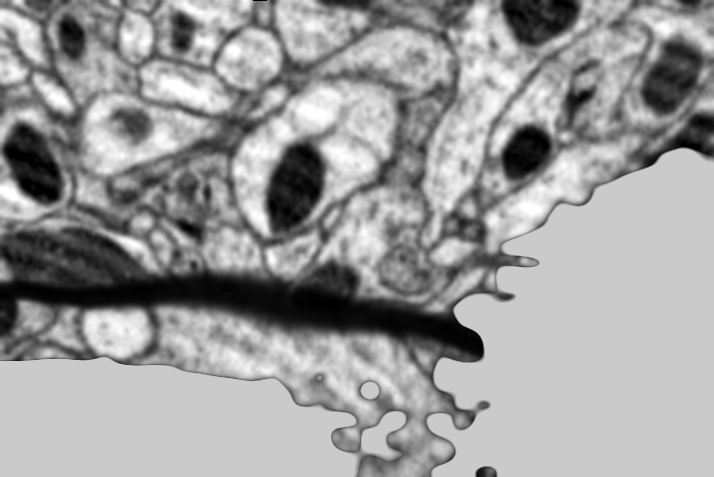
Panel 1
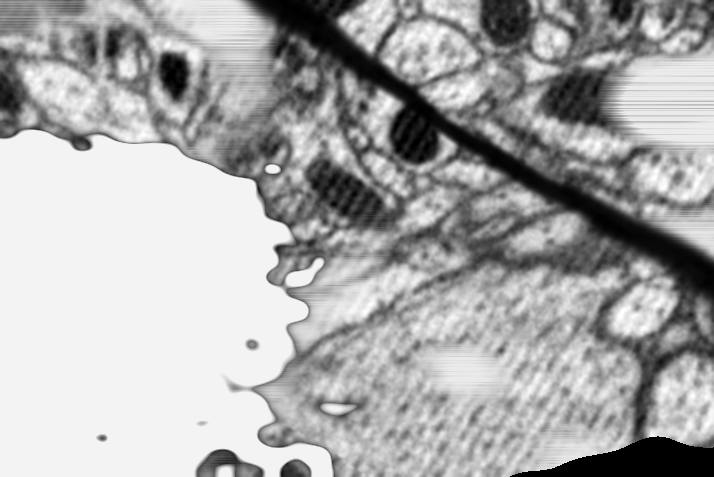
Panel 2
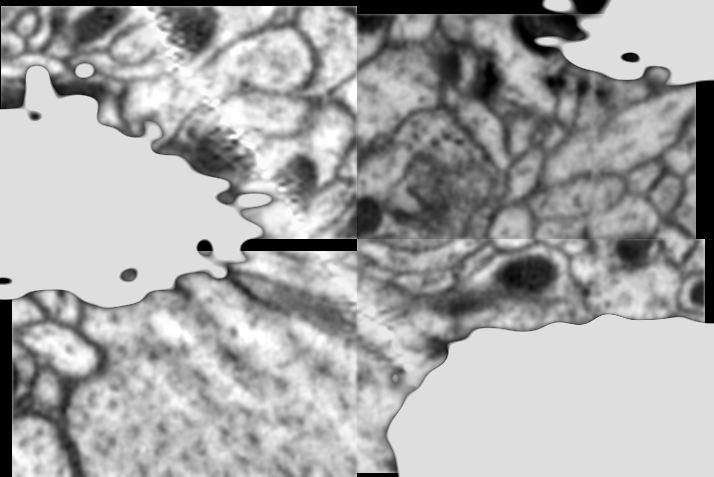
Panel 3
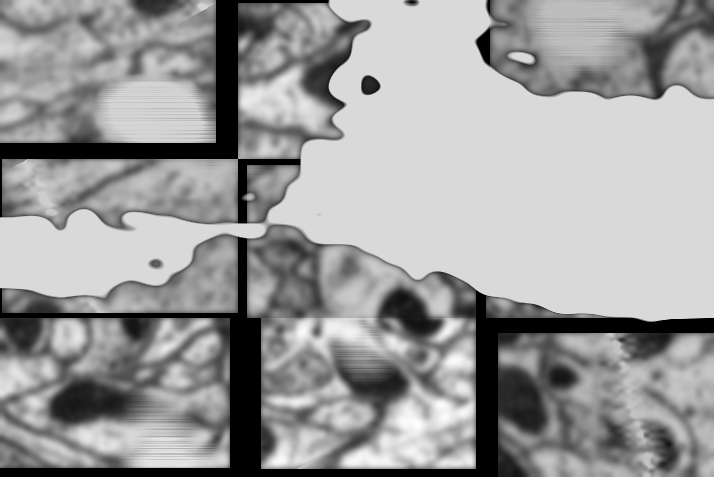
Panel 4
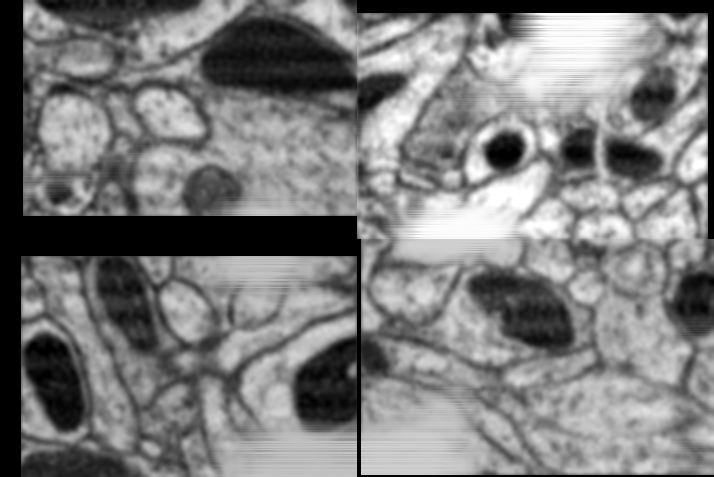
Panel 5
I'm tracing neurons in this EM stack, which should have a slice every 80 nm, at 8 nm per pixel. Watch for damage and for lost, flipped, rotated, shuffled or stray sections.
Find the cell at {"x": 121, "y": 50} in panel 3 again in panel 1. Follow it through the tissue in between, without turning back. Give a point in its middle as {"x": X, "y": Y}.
{"x": 134, "y": 34}

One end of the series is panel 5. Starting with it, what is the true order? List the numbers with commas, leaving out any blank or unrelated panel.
5, 1, 4, 2, 3

